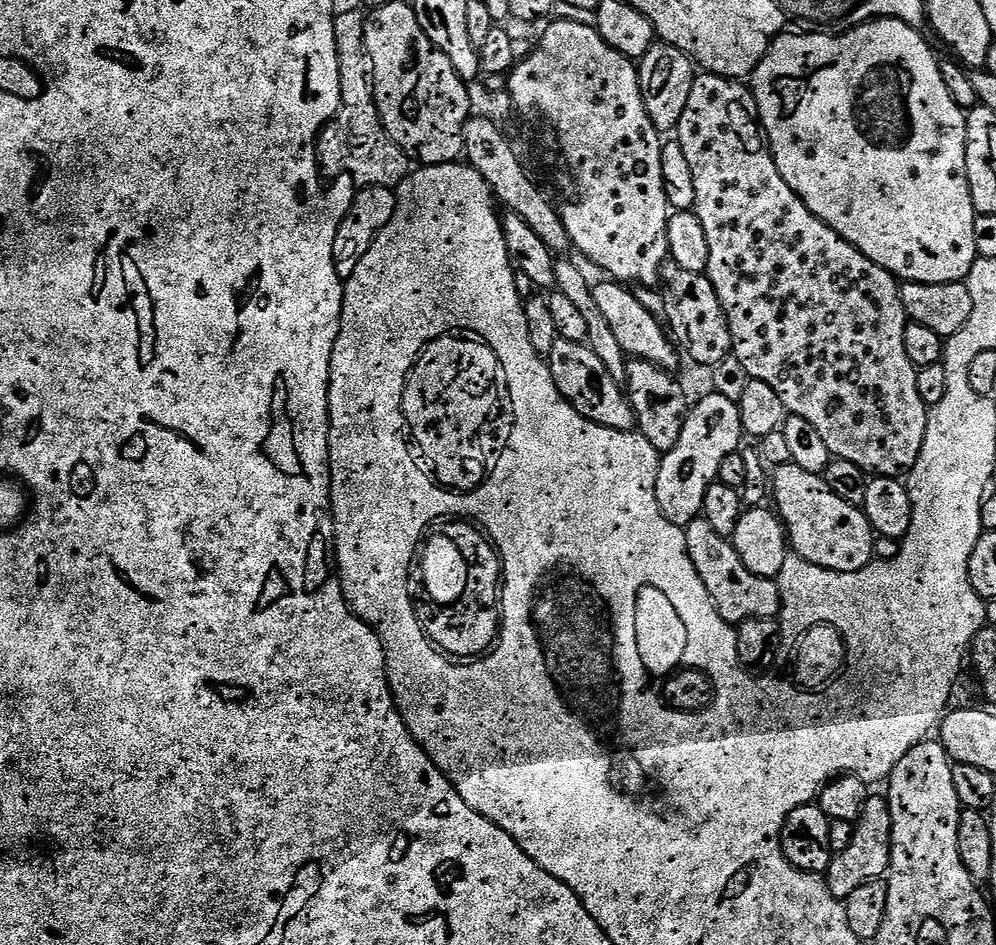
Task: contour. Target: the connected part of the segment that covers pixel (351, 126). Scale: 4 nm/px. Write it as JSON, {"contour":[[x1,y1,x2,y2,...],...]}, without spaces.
{"contour":[[341,11,336,17,334,26,334,38,336,39,336,49,338,50,338,62,340,63,340,103,342,105,342,115,338,124,344,127,344,144,348,147,348,153,344,156,344,164,348,167,348,172,352,175,352,180,356,183,357,189,362,188,399,188,401,182,408,177,410,171,410,157,407,152,403,152,388,136,384,129,384,123,380,120,380,112,376,108,376,101,372,97,372,81,370,76,370,65,368,63,368,52,364,49,364,22,365,13]]}

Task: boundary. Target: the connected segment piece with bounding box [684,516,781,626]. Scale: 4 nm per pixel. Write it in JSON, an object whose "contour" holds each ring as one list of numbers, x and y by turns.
{"contour":[[703,516,696,517,687,525,684,537,690,560,724,621,740,626,753,621,750,620,752,618,775,619,780,614,781,594,777,581,773,577,755,575,747,570,731,541,716,533]]}

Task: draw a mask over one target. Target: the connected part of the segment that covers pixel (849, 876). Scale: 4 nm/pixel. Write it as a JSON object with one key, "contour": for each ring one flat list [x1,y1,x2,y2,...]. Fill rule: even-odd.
{"contour":[[869,795,862,806,862,814,854,821,851,829,852,841,832,857,826,873,828,889,834,898,845,901,847,897,871,880,879,880,887,873,892,861,892,819,887,795],[856,828,856,829,855,829]]}

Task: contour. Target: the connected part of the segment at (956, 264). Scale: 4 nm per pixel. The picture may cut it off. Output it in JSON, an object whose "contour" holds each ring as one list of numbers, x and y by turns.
{"contour":[[887,18,870,20,866,24,860,24,857,28,851,28,850,31,839,34,812,34,816,36,788,36,789,34,781,34,772,41,768,52,761,60,761,64,758,65,755,72,752,73,750,77,750,87,753,96,756,97,756,105,760,111,760,122,764,130,764,135,769,148,772,149,772,156,776,159,776,165,782,174,782,178,790,186,790,190,794,190,803,198,804,205,806,205,823,224,831,226,843,240,850,242,863,256,870,258,870,262,874,262,878,266,885,268,891,276,896,277,897,281,911,282,914,284,958,284,967,281,970,270,977,259,976,247,974,246,974,222,976,221,978,213,972,201,970,182,966,174,968,118,965,109,959,108,954,102,950,90,946,90,946,82,942,78,942,70,940,69,941,61,939,59,936,60,935,54,932,53,931,46,924,41,924,34,925,33,919,28,911,28,909,24,904,24,900,20,890,20]]}

